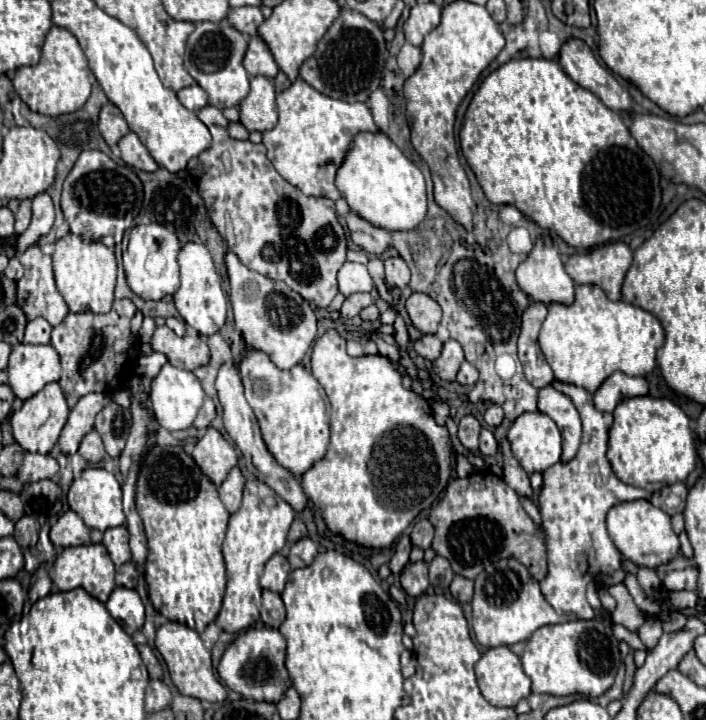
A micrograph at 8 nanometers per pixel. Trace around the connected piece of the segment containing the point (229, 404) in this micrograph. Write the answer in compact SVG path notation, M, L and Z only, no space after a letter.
M224 364L218 372L218 378L216 378L216 390L218 390L218 398L220 398L220 404L224 408L224 428L228 432L228 436L236 442L236 446L240 448L244 460L246 460L246 468L258 478L262 480L264 484L268 484L282 500L286 500L294 512L304 512L308 508L308 498L300 486L300 480L290 472L286 470L284 466L280 466L276 462L276 458L270 454L270 450L266 448L264 440L262 440L262 434L260 434L260 428L258 428L258 420L252 412L252 408L248 406L246 398L244 398L244 388L242 388L242 382L240 382L240 376L236 372L236 366L234 364Z

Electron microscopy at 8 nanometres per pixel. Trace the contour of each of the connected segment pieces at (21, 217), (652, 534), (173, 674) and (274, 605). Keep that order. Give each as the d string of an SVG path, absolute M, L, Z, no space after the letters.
M22 200L20 202L20 210L14 214L16 216L16 234L24 232L30 224L30 218L32 218L32 202L30 200Z
M634 500L632 504L618 504L608 512L606 518L608 534L616 548L622 552L624 558L632 560L638 566L644 568L658 568L662 564L668 564L680 554L680 542L676 532L672 530L670 516L662 512L660 508L652 506L648 500Z
M166 622L156 632L156 648L162 654L162 658L168 666L172 684L178 688L180 694L192 696L198 700L208 700L208 702L224 702L226 700L226 688L214 676L210 650L202 644L198 632L190 630L188 626L176 624L176 622Z
M260 590L260 592L254 592L254 600L258 602L261 621L270 628L278 628L280 622L284 620L284 604L280 594Z

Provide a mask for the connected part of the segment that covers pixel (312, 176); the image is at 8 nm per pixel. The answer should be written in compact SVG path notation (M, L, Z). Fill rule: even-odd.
M298 78L288 90L276 96L276 106L278 124L274 130L262 134L262 144L266 146L268 160L276 172L308 196L324 196L330 200L342 198L334 186L334 178L348 154L354 136L360 132L378 132L368 104L350 104L324 96L302 78Z

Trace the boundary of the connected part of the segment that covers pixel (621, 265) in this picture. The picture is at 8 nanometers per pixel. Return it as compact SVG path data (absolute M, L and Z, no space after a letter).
M624 242L594 248L588 254L574 254L566 262L566 272L576 284L596 284L610 300L620 300L622 280L632 264L632 250Z

